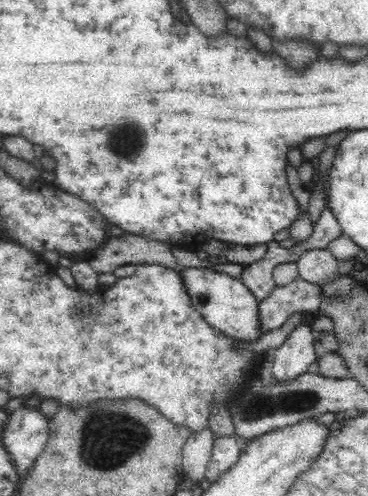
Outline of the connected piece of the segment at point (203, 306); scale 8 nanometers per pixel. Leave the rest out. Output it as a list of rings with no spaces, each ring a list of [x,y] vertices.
[[[188,267],[179,269],[186,281],[187,295],[192,306],[204,320],[220,333],[232,340],[256,340],[259,336],[258,299],[240,279],[214,271],[212,268]]]

